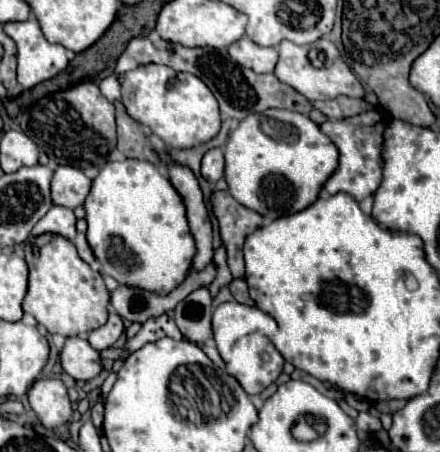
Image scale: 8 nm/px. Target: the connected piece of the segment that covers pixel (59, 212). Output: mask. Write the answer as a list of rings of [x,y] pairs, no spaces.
[[[51,206],[51,210],[33,226],[33,236],[51,232],[51,234],[61,234],[69,240],[75,238],[75,214],[71,208],[65,206]]]

